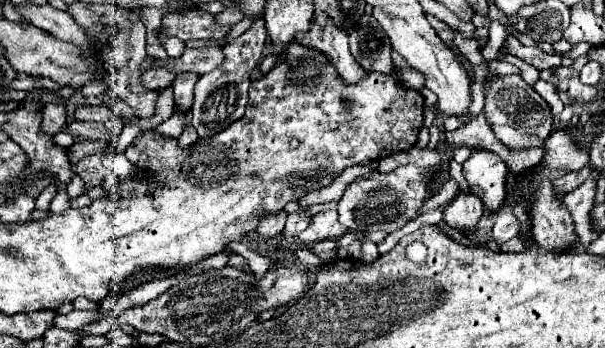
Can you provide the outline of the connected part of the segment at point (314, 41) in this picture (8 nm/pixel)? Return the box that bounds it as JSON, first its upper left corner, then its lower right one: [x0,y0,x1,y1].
[295,21,367,83]

